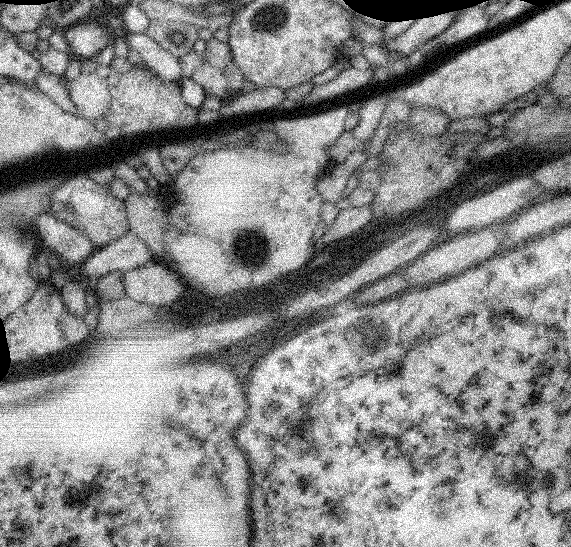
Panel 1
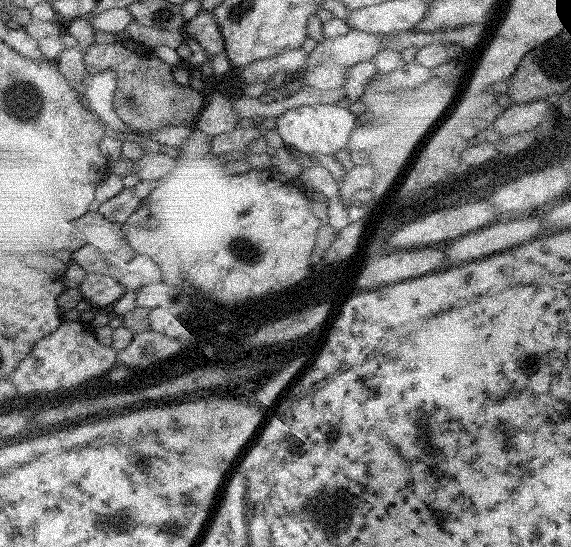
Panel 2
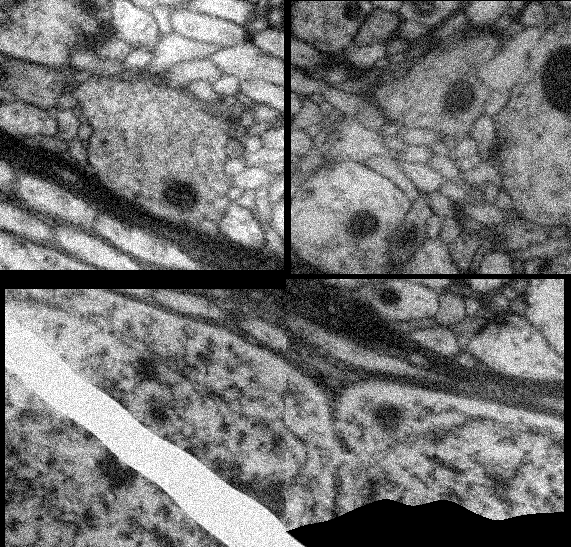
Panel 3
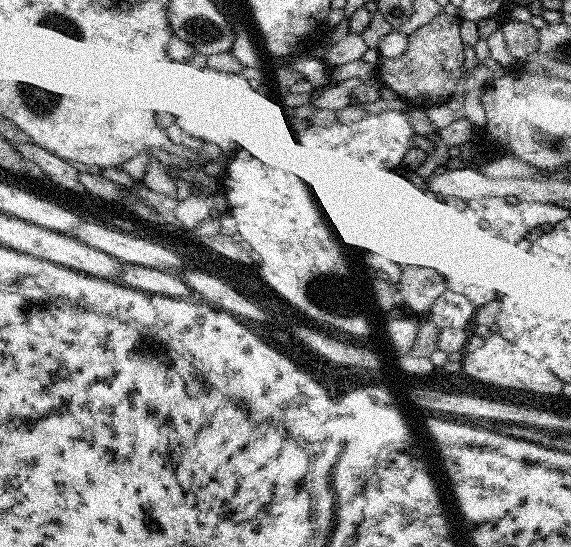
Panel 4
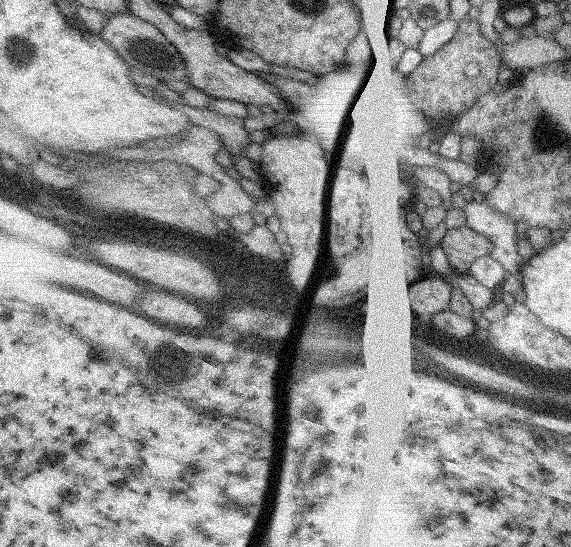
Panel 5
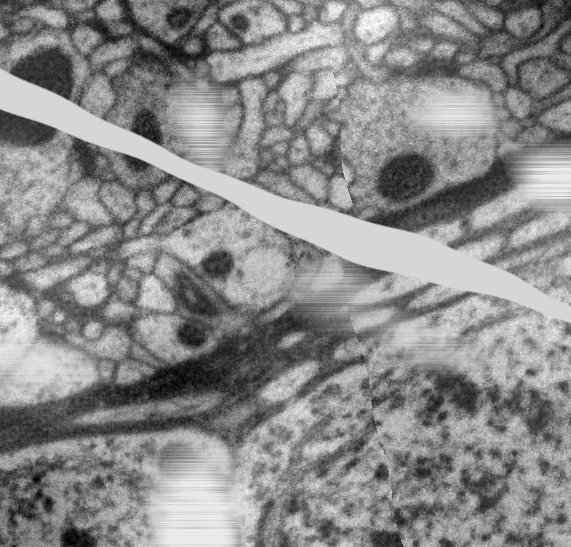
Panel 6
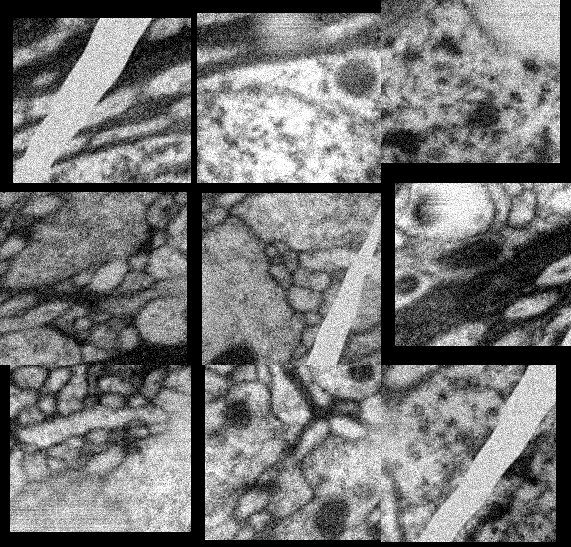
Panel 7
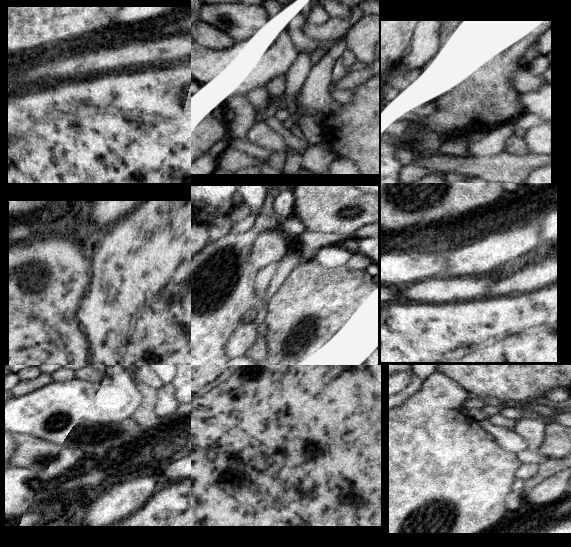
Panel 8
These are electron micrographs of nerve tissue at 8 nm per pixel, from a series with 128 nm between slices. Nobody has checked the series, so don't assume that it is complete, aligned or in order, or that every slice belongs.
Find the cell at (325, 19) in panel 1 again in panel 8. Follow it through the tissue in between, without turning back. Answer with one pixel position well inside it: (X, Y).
(240, 22)

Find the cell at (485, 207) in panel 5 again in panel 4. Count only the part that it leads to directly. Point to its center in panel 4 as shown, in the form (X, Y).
(492, 224)

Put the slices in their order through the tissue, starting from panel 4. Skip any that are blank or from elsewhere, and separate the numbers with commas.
4, 5, 1, 2, 3, 6, 8, 7

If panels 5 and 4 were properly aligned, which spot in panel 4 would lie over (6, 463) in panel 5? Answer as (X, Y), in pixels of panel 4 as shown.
(55, 475)

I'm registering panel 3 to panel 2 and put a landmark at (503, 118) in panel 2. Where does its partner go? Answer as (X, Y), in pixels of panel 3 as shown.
(51, 118)

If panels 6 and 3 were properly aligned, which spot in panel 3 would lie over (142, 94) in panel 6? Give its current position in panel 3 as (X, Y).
(459, 78)

